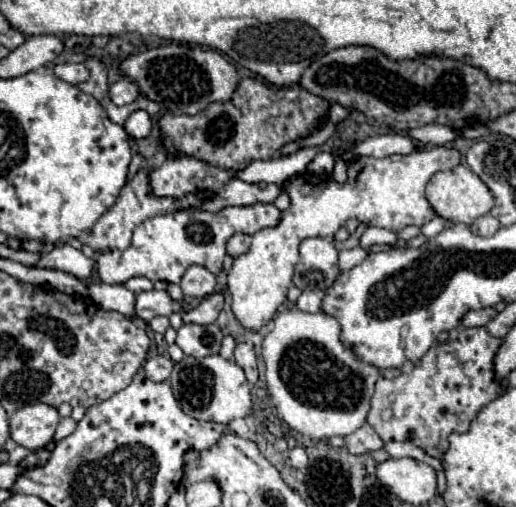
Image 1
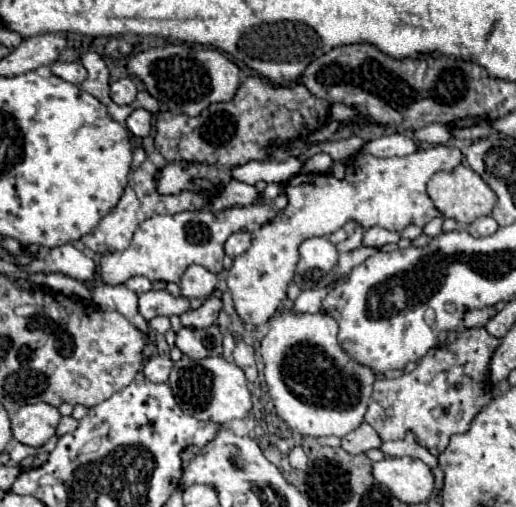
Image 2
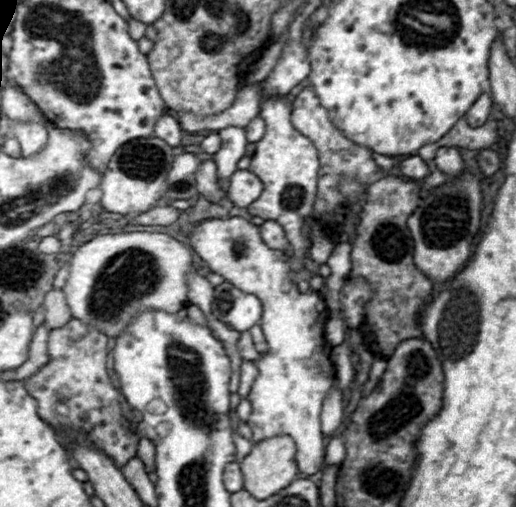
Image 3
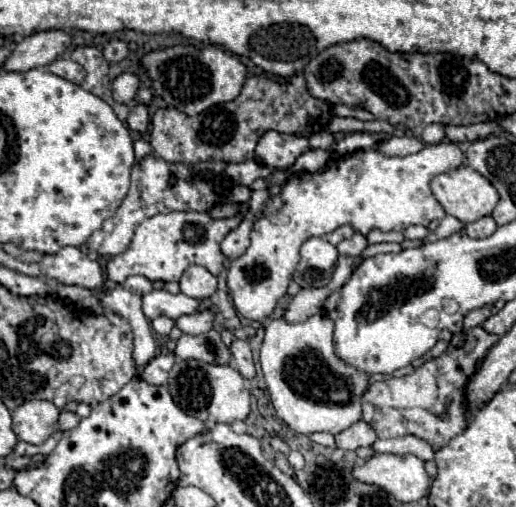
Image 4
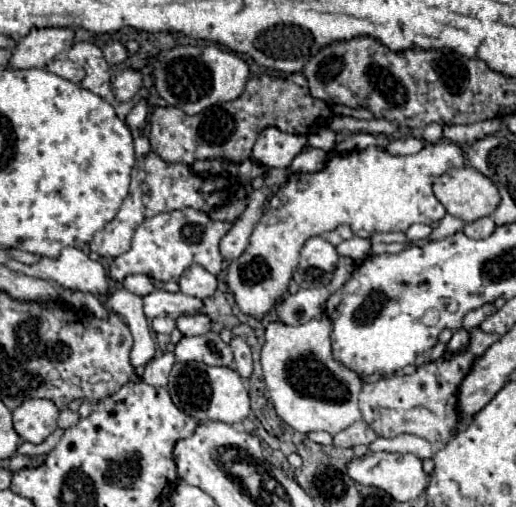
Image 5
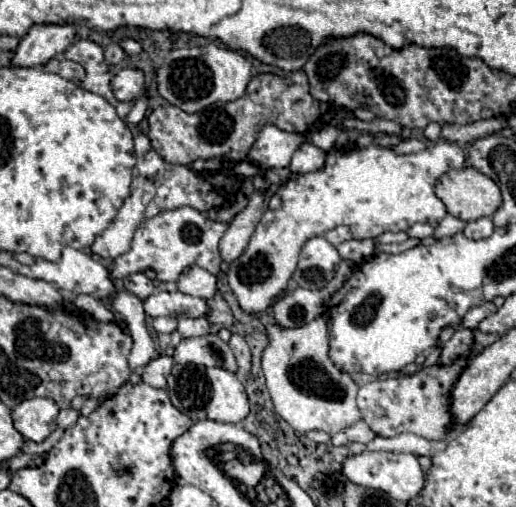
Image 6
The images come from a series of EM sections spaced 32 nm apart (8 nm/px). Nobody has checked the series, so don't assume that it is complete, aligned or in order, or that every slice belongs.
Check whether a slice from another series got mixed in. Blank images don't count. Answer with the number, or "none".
none

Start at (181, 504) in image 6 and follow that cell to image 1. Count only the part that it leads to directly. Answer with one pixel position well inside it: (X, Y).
(201, 497)

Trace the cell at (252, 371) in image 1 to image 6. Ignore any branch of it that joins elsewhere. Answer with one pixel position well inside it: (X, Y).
(242, 351)

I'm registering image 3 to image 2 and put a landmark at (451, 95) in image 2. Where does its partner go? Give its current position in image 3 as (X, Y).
(368, 477)

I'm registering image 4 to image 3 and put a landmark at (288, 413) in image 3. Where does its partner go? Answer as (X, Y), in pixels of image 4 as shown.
(406, 188)

